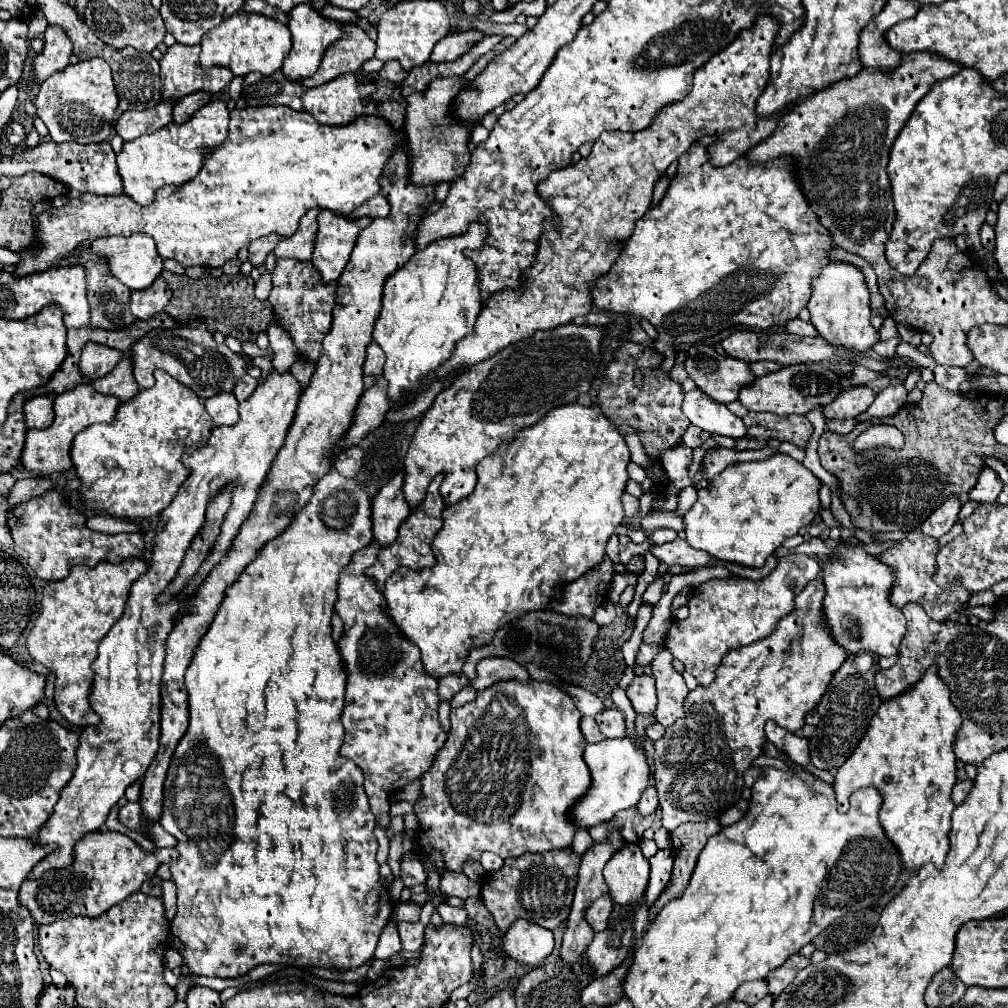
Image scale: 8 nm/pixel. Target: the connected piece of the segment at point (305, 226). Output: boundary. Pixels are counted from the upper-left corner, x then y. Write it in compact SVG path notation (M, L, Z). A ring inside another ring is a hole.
M308 212L302 222L300 228L296 230L294 236L290 238L282 238L274 250L276 258L296 258L296 260L310 260L312 258L312 250L314 250L314 240L316 240L316 232L318 232L318 224L316 224L316 214Z

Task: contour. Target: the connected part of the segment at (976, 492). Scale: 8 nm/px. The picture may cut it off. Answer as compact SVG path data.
M982 468L980 474L978 474L978 482L976 486L970 490L970 500L976 500L976 502L988 502L988 504L994 504L998 494L1002 492L1002 480L998 478L998 474L992 470L992 468Z

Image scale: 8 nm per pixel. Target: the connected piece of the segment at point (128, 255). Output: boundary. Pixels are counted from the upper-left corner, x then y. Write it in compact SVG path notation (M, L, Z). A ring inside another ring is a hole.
M134 234L134 236L116 236L116 238L98 238L94 242L88 242L86 248L98 256L104 256L110 272L122 282L126 284L130 290L144 290L148 288L162 272L162 258L156 252L156 244L154 238L148 234Z

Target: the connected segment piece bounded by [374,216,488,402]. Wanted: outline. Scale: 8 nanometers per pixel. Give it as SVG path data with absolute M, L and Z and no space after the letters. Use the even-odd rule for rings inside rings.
M478 216L470 230L462 236L440 238L414 256L384 282L382 312L374 326L374 342L384 350L384 376L388 380L388 396L392 400L412 400L422 388L422 378L452 356L454 344L468 336L482 310L478 268L464 250L480 250L484 246L488 224L486 216Z

